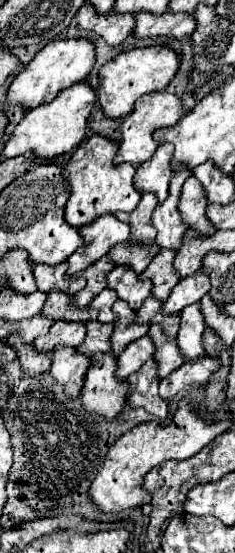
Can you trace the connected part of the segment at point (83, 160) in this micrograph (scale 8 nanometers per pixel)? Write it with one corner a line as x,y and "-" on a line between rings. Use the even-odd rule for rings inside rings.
93,135
85,143
81,143
67,165
63,167
63,177
71,185
71,197
65,207
65,219
73,227
83,227
85,223
91,223
97,215
103,213
115,213
115,211
133,211
141,199
141,193
133,187
133,175
135,167
129,163
115,165
117,155
117,143

